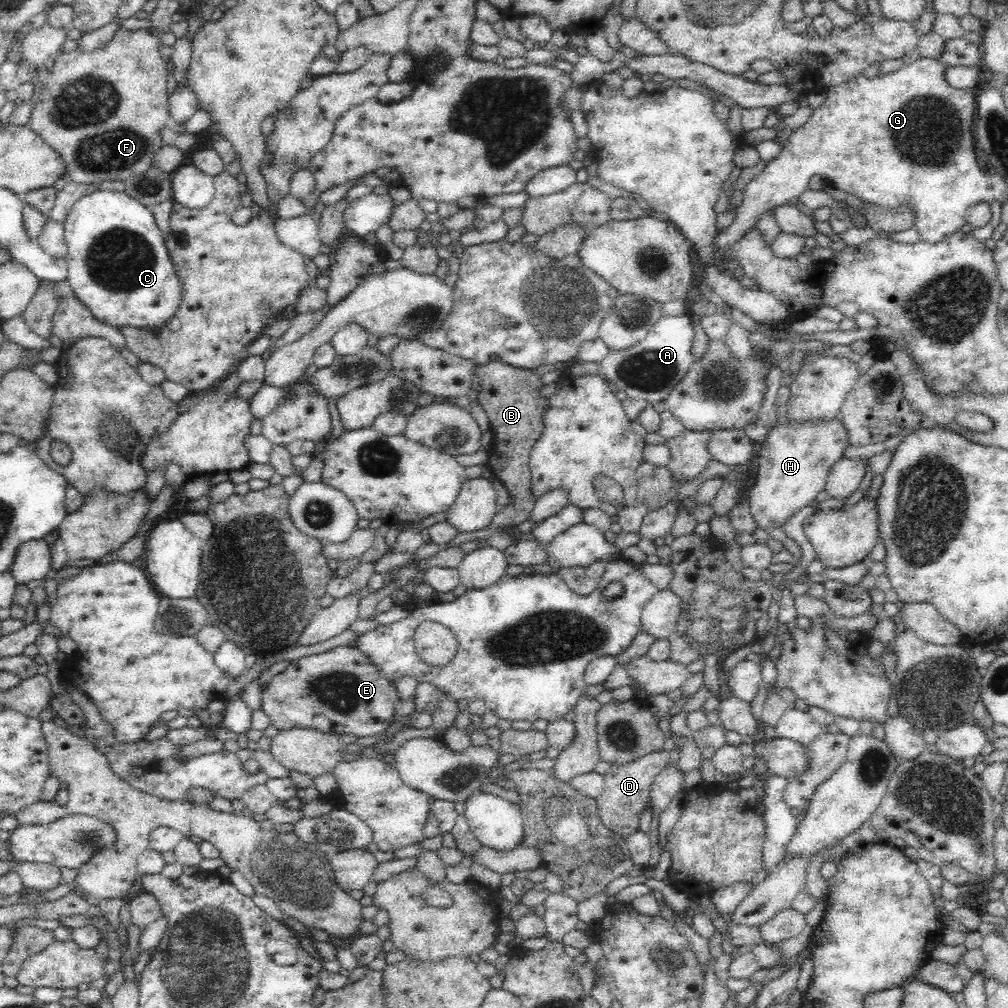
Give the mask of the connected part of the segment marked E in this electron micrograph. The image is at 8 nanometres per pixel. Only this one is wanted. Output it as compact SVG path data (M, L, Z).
M337 646L318 654L302 656L291 661L283 672L271 678L262 688L261 714L266 714L272 723L272 731L292 728L310 728L320 732L352 734L352 736L376 736L388 726L400 720L394 717L395 705L399 702L399 691L395 682L388 681L386 675L370 661L364 651L351 646Z

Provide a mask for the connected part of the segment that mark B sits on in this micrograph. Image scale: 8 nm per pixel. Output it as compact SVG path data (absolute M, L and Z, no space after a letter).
M490 361L484 365L477 366L475 372L479 380L479 393L477 401L482 406L488 419L490 420L490 431L495 436L492 447L488 450L489 462L487 467L493 474L494 479L499 479L508 489L512 499L504 509L498 508L497 512L490 522L490 526L482 528L476 532L459 532L450 542L444 544L422 543L418 548L415 561L408 562L402 566L398 575L395 577L395 587L383 587L377 591L371 592L366 597L362 597L358 604L358 617L368 619L375 613L375 608L379 601L386 596L391 596L395 590L401 589L418 574L421 561L430 560L446 548L454 548L462 542L476 540L476 538L488 538L495 534L498 528L508 525L518 525L529 518L531 510L534 509L536 499L532 497L530 491L530 482L532 482L532 473L530 473L530 454L534 444L540 440L544 432L544 420L542 420L543 410L547 407L548 399L546 396L539 395L542 384L542 374L534 373L532 368L518 368L504 361Z

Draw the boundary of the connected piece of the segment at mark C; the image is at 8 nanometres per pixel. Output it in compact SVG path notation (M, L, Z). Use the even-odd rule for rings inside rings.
M96 189L74 203L63 223L67 244L66 279L76 298L94 318L116 329L131 326L158 332L176 316L184 298L184 286L180 278L174 278L174 261L168 255L163 232L157 226L151 208L124 192Z

